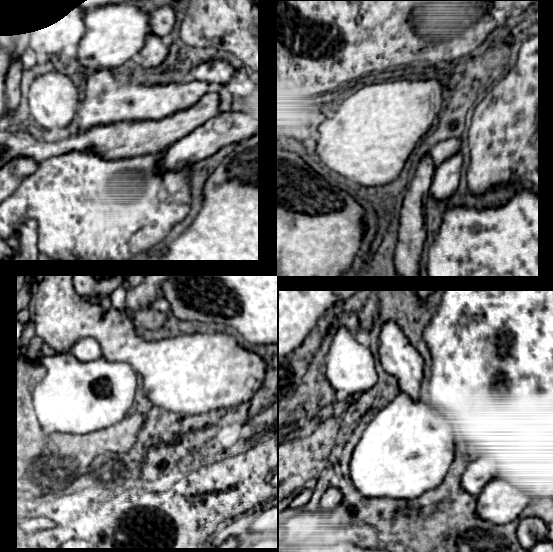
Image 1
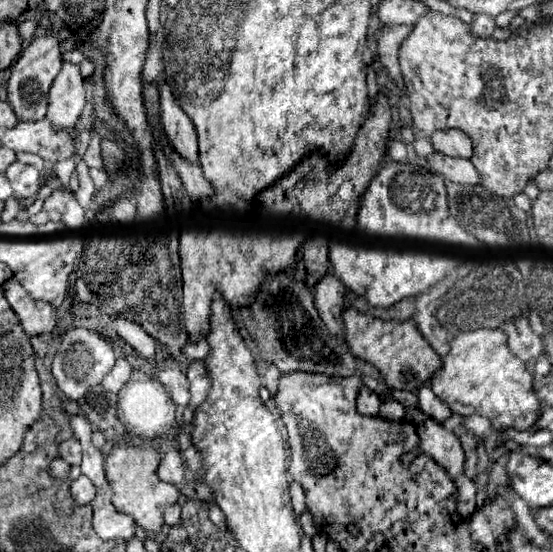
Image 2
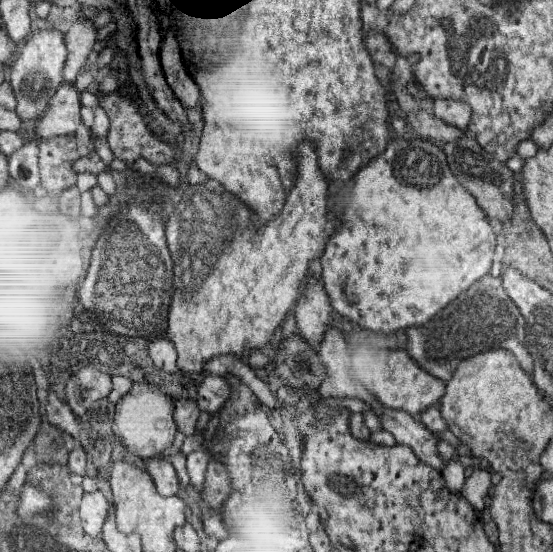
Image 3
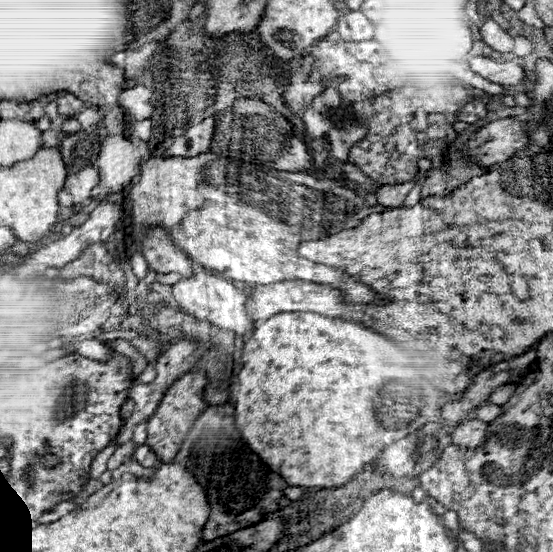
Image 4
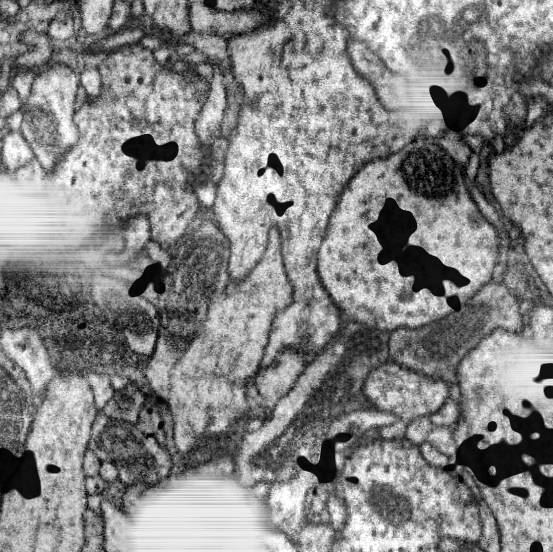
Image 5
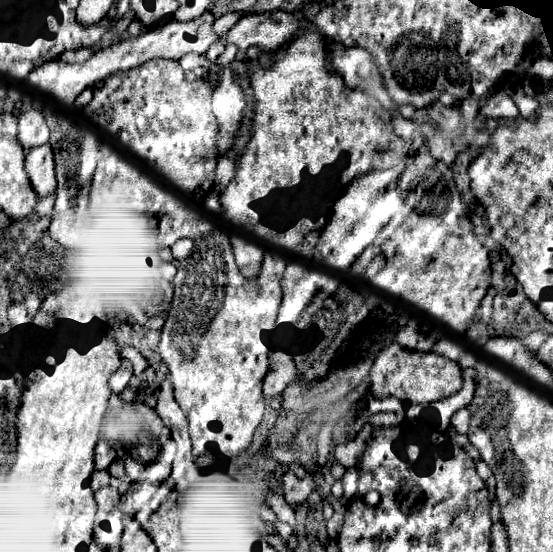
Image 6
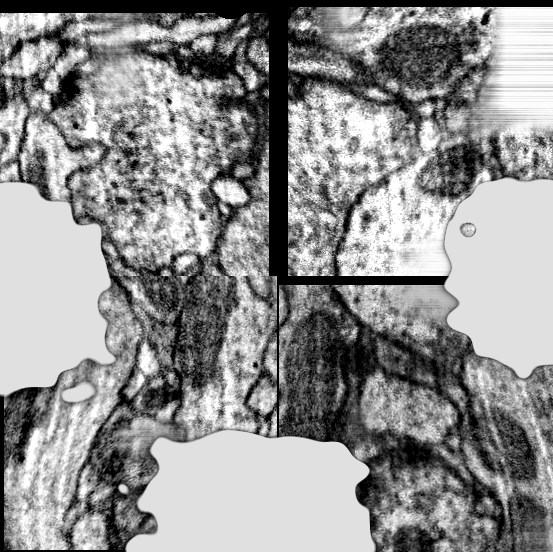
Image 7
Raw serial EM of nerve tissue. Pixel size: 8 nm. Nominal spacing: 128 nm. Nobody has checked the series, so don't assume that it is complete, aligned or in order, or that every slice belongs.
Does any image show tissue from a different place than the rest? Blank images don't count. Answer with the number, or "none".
1

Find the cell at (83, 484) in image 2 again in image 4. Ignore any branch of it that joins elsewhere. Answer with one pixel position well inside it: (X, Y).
(6, 143)

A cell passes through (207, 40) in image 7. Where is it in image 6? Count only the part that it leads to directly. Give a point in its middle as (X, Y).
(62, 83)

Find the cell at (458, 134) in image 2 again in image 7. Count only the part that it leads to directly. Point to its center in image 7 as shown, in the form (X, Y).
(468, 90)

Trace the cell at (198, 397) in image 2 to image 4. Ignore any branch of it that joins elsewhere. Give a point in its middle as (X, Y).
(158, 252)

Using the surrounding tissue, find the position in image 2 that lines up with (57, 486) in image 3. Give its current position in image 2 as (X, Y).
(58, 474)

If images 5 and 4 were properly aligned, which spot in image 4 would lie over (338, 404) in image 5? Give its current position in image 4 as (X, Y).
(160, 355)

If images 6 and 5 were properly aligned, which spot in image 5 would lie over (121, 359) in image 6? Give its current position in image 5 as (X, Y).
(112, 375)

